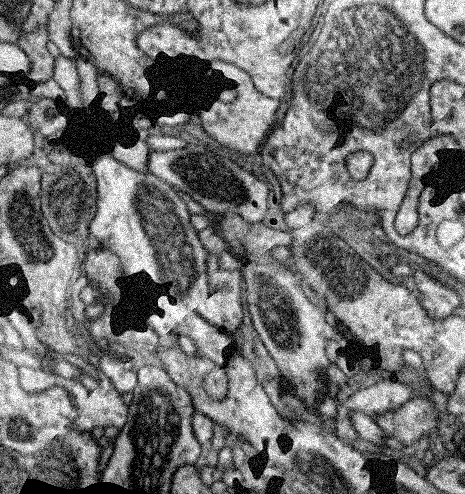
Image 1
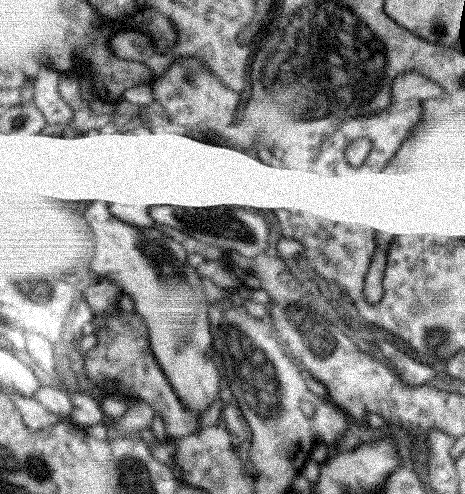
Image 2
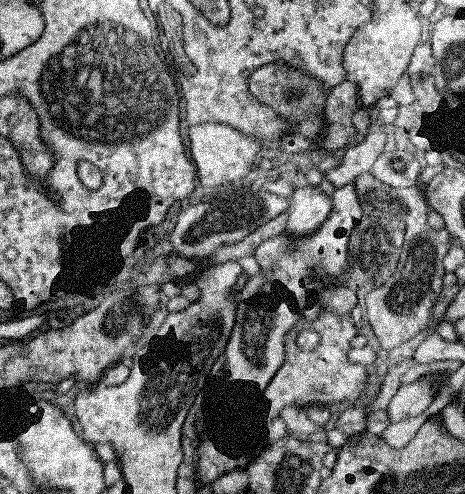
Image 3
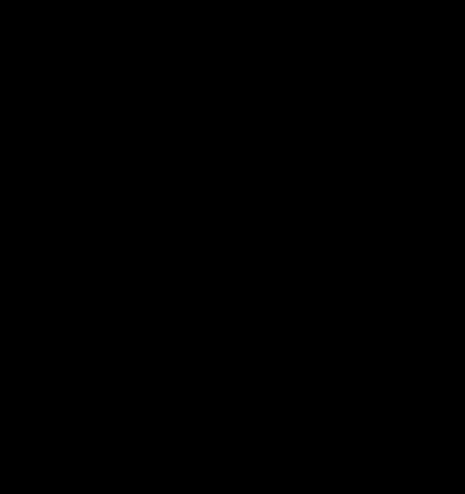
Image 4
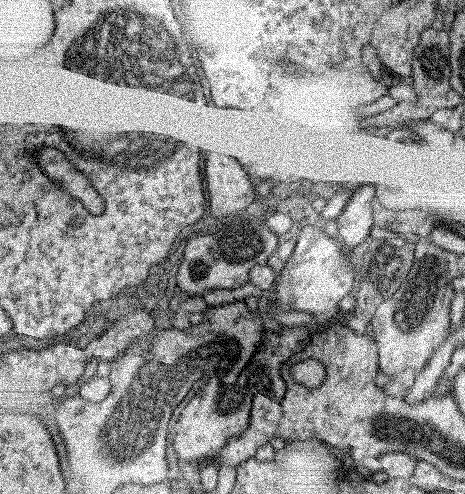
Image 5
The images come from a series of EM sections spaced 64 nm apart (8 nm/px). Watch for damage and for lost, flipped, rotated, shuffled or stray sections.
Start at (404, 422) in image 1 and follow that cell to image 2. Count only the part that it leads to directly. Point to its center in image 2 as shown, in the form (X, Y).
(407, 492)

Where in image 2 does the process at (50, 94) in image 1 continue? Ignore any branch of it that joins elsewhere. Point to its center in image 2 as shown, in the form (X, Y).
(5, 98)

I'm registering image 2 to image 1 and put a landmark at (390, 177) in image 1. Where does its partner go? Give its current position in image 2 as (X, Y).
(355, 247)

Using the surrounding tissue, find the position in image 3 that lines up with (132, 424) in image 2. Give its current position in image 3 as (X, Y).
(297, 426)

